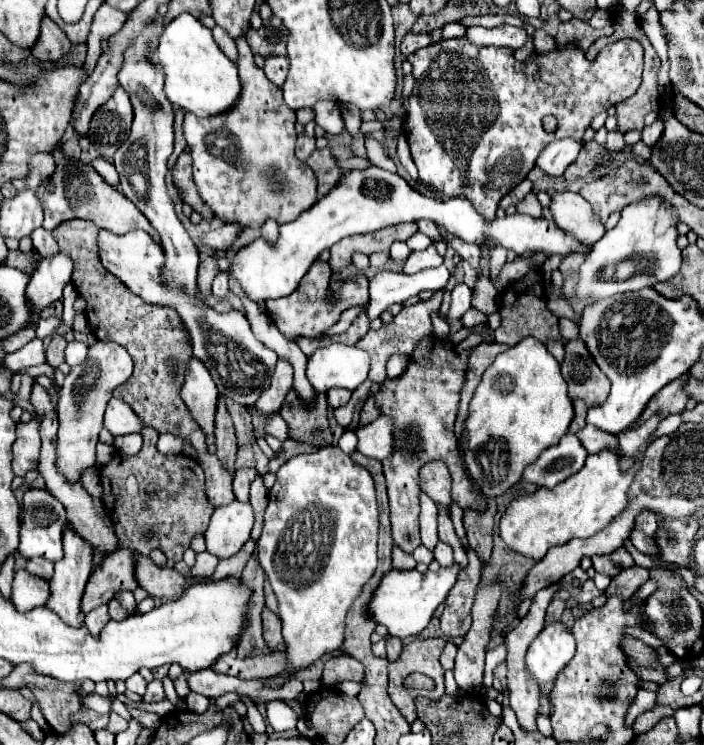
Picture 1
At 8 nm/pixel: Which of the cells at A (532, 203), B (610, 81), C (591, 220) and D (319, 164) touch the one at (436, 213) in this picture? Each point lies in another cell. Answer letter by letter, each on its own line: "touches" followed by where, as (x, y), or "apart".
A: touches (529, 215)
B: touches (473, 208)
C: touches (570, 234)
D: touches (332, 187)

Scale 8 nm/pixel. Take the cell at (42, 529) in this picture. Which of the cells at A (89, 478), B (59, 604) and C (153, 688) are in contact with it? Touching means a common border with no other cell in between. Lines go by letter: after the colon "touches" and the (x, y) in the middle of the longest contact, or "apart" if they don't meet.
A: apart
B: touches (62, 546)
C: apart

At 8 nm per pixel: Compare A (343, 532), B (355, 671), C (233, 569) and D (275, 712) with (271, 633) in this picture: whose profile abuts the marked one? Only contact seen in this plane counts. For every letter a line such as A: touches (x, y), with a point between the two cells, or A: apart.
A: touches (281, 631)
B: apart
C: apart
D: apart

